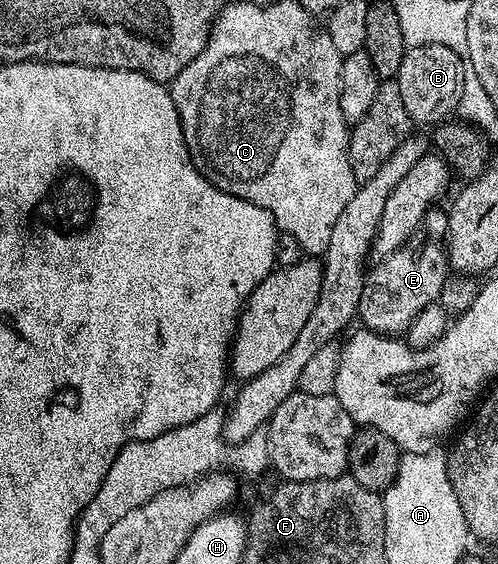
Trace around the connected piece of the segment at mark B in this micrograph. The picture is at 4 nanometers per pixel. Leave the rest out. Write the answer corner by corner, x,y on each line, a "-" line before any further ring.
426,43
406,48
397,82
405,101
405,113
409,113
412,124
438,125
458,112
463,92
463,61
464,56
453,53
449,45

